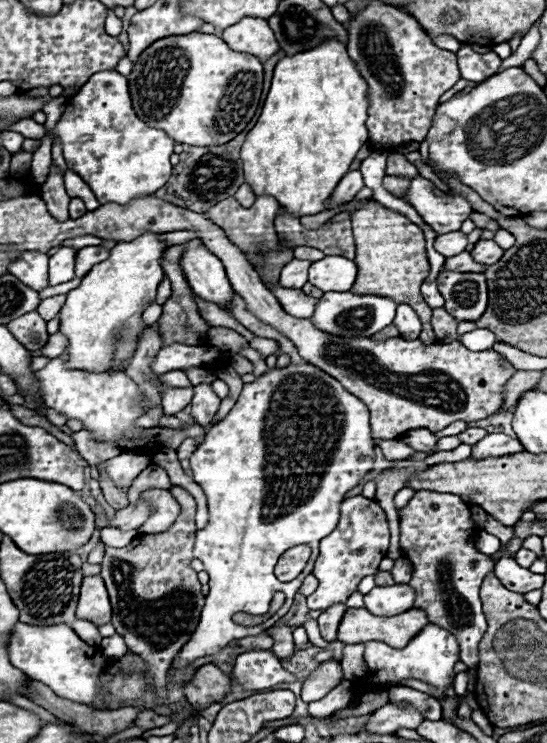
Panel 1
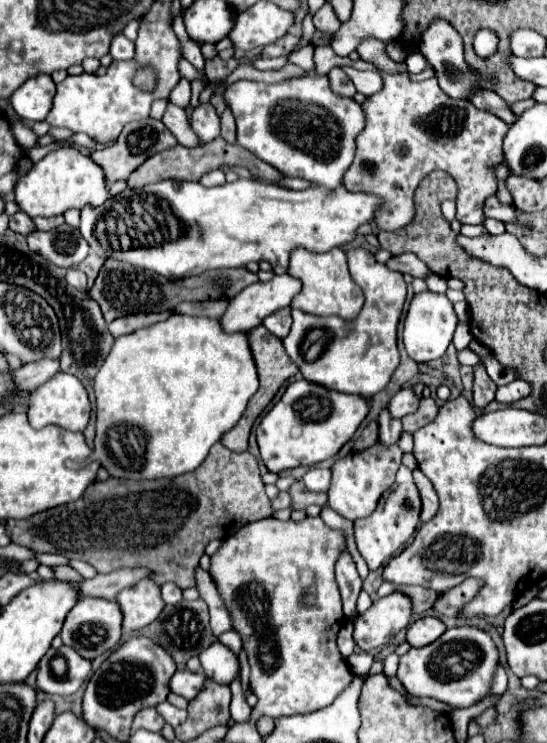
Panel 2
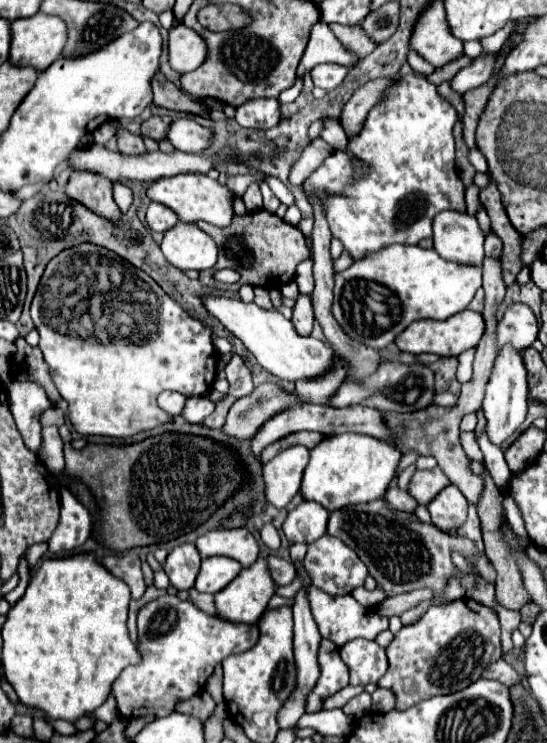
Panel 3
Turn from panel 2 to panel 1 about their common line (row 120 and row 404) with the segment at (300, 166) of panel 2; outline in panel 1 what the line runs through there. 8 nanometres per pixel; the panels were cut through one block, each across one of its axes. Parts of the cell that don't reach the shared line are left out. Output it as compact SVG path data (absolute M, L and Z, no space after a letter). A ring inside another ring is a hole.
M308 362L288 364L284 368L268 370L252 384L244 384L236 406L222 422L208 430L206 442L200 444L190 458L194 480L202 486L208 498L210 512L208 526L196 532L194 556L204 562L206 572L212 576L212 582L208 582L210 592L206 596L200 622L192 638L178 652L172 664L174 668L180 670L194 664L198 658L214 656L240 638L258 636L260 632L272 628L288 612L302 580L312 572L318 556L318 542L328 536L338 524L344 494L352 490L364 478L364 474L372 470L372 464L374 444L370 436L368 408L356 396L346 392L344 386L328 376L324 370ZM298 544L310 546L312 556L298 578L280 584L274 576L274 566L288 548ZM278 590L286 594L286 602L282 610L270 616L270 600ZM236 612L266 616L266 620L262 622L262 626L244 628L232 622L232 616Z

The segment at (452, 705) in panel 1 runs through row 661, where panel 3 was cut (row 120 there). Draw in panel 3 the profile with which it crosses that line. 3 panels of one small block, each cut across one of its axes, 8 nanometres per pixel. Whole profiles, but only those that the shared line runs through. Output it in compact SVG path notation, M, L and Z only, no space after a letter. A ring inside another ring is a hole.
M410 72L394 78L384 90L382 102L378 102L366 116L364 128L348 142L348 152L332 152L314 174L304 180L304 192L318 192L326 206L326 218L332 236L338 238L344 248L354 256L376 252L386 244L418 244L422 238L432 236L432 220L442 210L458 210L464 206L464 184L454 166L454 138L452 128L458 120L456 108L438 94L438 88L426 80L426 76ZM350 156L358 156L370 164L370 174L360 176L352 170Z

